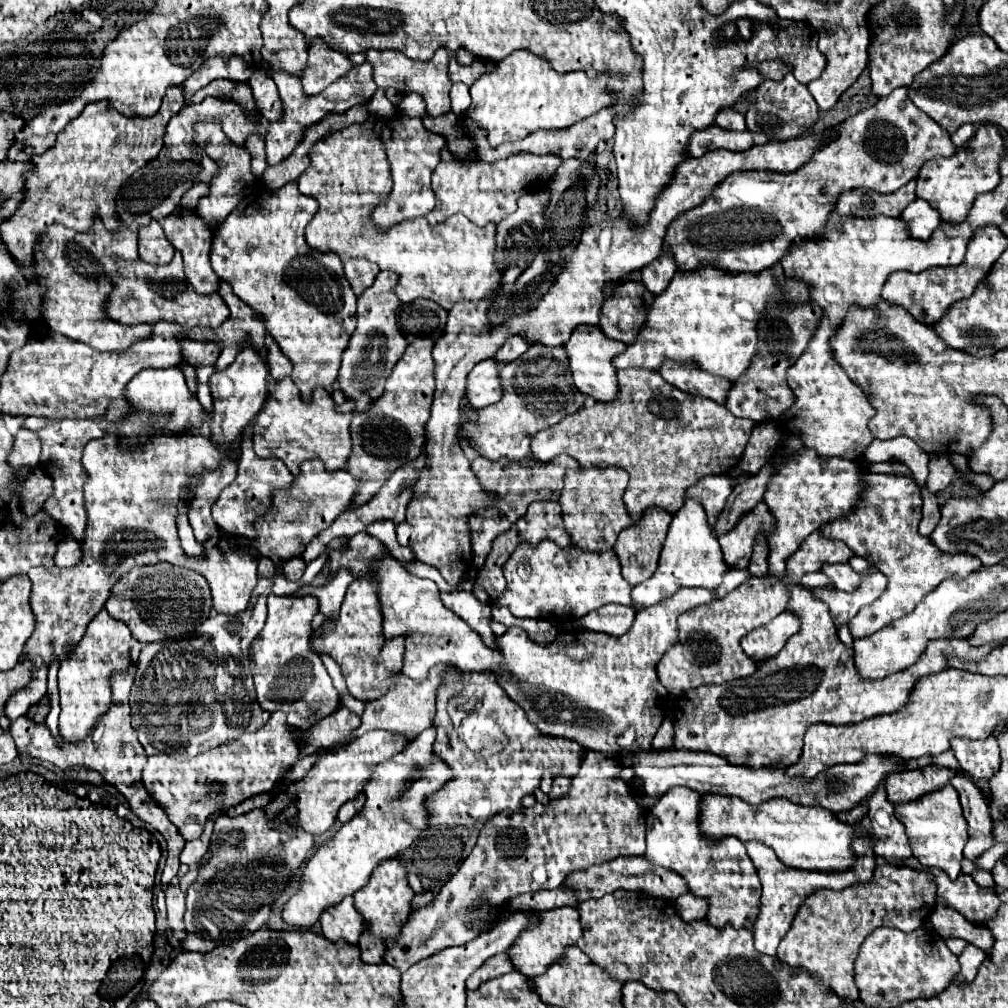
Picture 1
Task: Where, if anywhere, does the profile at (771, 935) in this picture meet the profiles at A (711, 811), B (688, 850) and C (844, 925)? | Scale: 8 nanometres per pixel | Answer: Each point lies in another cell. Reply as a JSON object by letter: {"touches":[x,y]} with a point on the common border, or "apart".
{"A":{"touches":[805,869]},"B":{"touches":[759,881]},"C":{"touches":[820,889]}}

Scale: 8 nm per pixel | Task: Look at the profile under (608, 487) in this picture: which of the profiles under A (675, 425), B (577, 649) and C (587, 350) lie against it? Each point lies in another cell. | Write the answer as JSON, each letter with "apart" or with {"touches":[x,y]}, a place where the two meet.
{"A":{"touches":[610,466]},"B":"apart","C":"apart"}

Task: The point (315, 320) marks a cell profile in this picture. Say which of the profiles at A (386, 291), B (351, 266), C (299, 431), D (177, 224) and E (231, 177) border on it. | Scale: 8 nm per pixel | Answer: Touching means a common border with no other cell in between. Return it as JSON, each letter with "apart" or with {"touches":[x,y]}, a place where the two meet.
{"A":{"touches":[349,338]},"B":{"touches":[348,280]},"C":{"touches":[299,390]},"D":{"touches":[209,258]},"E":{"touches":[230,212]}}

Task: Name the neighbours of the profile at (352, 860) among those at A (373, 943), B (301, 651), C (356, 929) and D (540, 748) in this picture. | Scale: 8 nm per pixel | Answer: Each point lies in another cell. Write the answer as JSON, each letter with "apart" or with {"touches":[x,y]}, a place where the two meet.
{"A":{"touches":[375,869]},"B":"apart","C":{"touches":[332,906]},"D":{"touches":[445,780]}}

